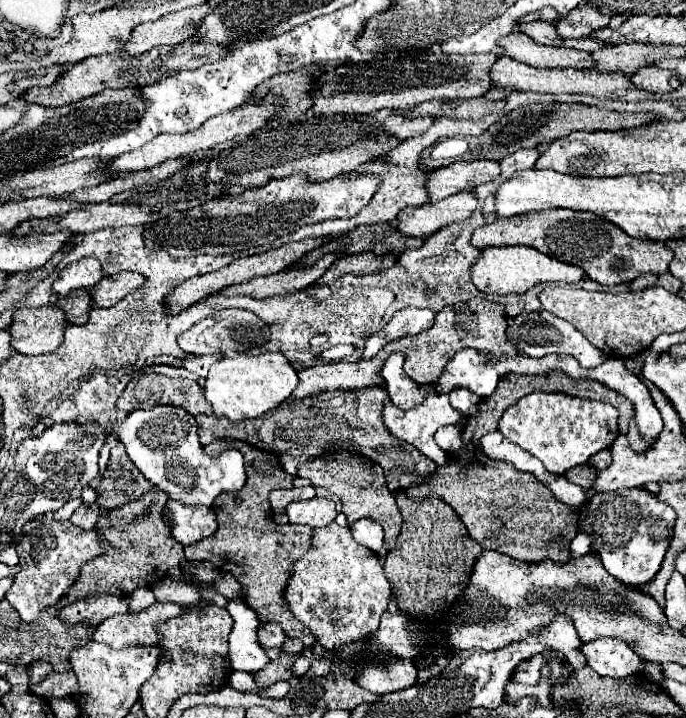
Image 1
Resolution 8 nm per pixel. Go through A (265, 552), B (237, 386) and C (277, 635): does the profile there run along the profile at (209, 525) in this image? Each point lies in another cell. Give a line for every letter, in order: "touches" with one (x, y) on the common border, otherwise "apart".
A: touches (213, 533)
B: apart
C: apart

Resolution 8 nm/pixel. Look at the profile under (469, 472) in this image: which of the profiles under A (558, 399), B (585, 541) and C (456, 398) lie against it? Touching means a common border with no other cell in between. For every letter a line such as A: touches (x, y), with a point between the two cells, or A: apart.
A: touches (571, 396)
B: touches (570, 542)
C: touches (477, 411)

